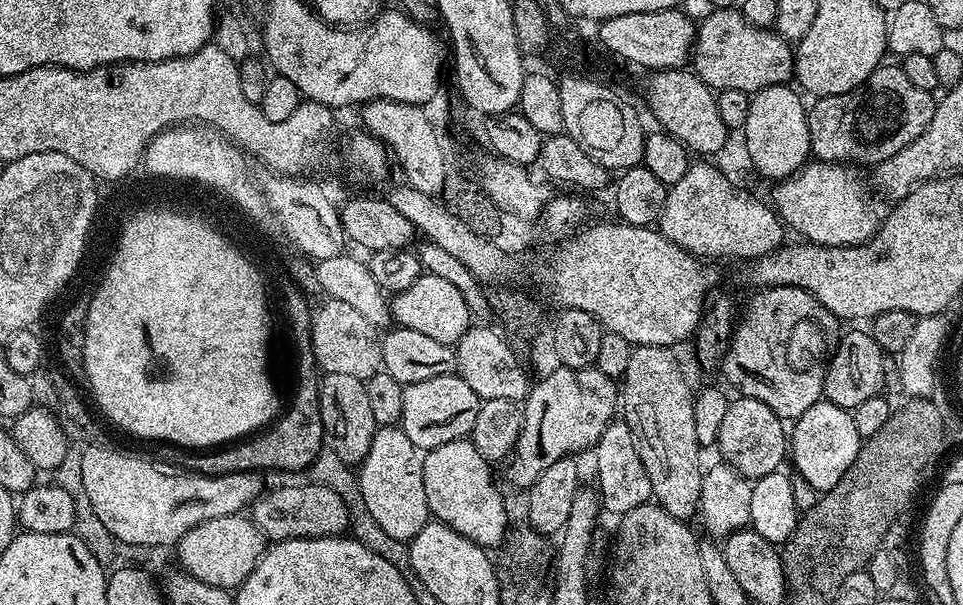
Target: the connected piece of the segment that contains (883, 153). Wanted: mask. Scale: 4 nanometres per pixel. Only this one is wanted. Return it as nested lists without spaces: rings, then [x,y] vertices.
[[[885,63],[876,68],[854,90],[846,94],[822,96],[816,105],[808,108],[808,125],[812,156],[826,164],[852,166],[880,165],[886,158],[898,154],[934,118],[936,100],[933,93],[918,90],[910,78],[906,78],[903,67]]]

